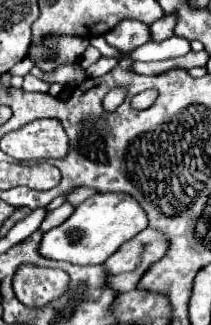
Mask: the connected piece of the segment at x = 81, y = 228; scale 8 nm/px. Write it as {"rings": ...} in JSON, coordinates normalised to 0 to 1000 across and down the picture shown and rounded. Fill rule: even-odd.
{"rings":[[[455,594],[427,612],[408,612],[389,631],[370,631],[351,662],[313,686],[209,717],[190,772],[209,778],[209,791],[265,803],[332,803],[360,815],[474,815],[531,778],[550,778],[578,748],[597,748],[692,698],[701,698],[692,649],[626,600]]]}

